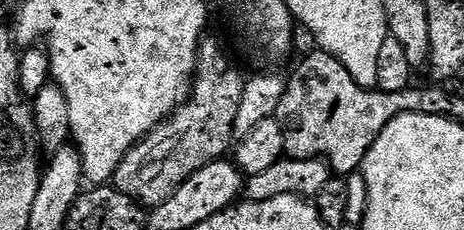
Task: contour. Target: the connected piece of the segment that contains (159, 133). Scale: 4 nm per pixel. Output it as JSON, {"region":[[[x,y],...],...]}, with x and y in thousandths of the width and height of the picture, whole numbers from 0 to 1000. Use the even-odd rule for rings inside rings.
{"region":[[[450,178],[435,183],[407,426],[388,452],[356,530],[341,543],[323,587],[313,591],[272,665],[256,735],[244,757],[241,809],[250,813],[256,839],[274,839],[274,857],[302,883],[306,900],[328,909],[360,874],[360,857],[369,857],[369,839],[377,839],[377,822],[386,822],[394,787],[429,752],[438,717],[455,717],[466,691],[487,687],[506,622],[502,596],[506,491],[515,491],[515,439],[524,422],[528,352],[530,330],[519,326],[515,296],[502,291],[500,265],[463,191]]]}

